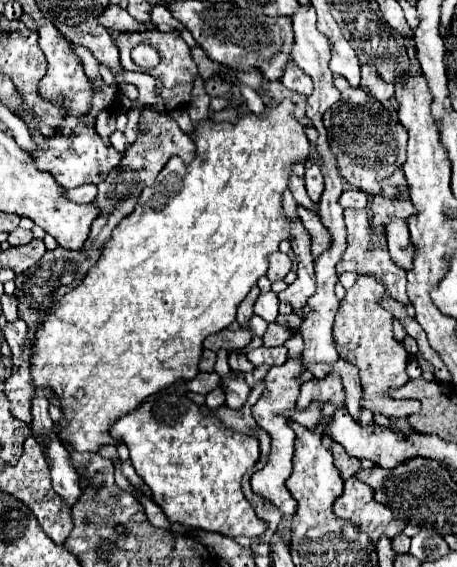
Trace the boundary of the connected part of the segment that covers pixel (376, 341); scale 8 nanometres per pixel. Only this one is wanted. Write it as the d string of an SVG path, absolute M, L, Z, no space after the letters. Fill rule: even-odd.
M359 275L357 283L345 293L345 299L337 309L333 337L335 337L339 357L353 363L359 369L359 379L363 387L361 407L369 409L371 413L401 419L401 417L419 413L421 403L417 399L393 399L389 395L391 387L401 387L409 381L407 361L411 357L405 351L403 343L395 341L393 337L393 327L391 327L393 315L379 305L379 297L383 293L385 293L383 283L379 283L375 277Z

